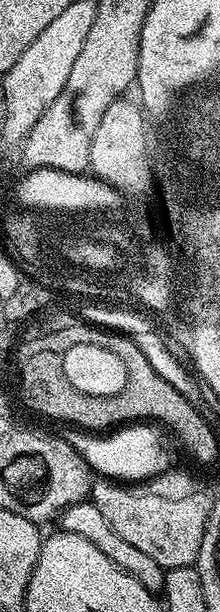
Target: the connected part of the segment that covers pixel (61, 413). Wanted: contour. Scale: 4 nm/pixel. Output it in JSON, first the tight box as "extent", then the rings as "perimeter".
{"extent":[18,350,204,441],"perimeter":[[[142,350],[136,352],[136,368],[132,368],[132,380],[126,378],[126,386],[122,386],[118,394],[99,396],[74,390],[74,386],[70,386],[70,378],[64,374],[64,363],[47,353],[33,356],[25,365],[24,382],[18,386],[18,393],[21,402],[32,411],[50,420],[72,424],[68,426],[89,434],[104,434],[129,422],[155,422],[157,425],[165,424],[179,441],[184,436],[184,426],[196,426],[192,422],[198,422],[197,414],[198,418],[204,417],[189,400],[178,394],[178,390],[174,390],[174,386],[170,386],[170,382],[165,382],[151,368]]]}

